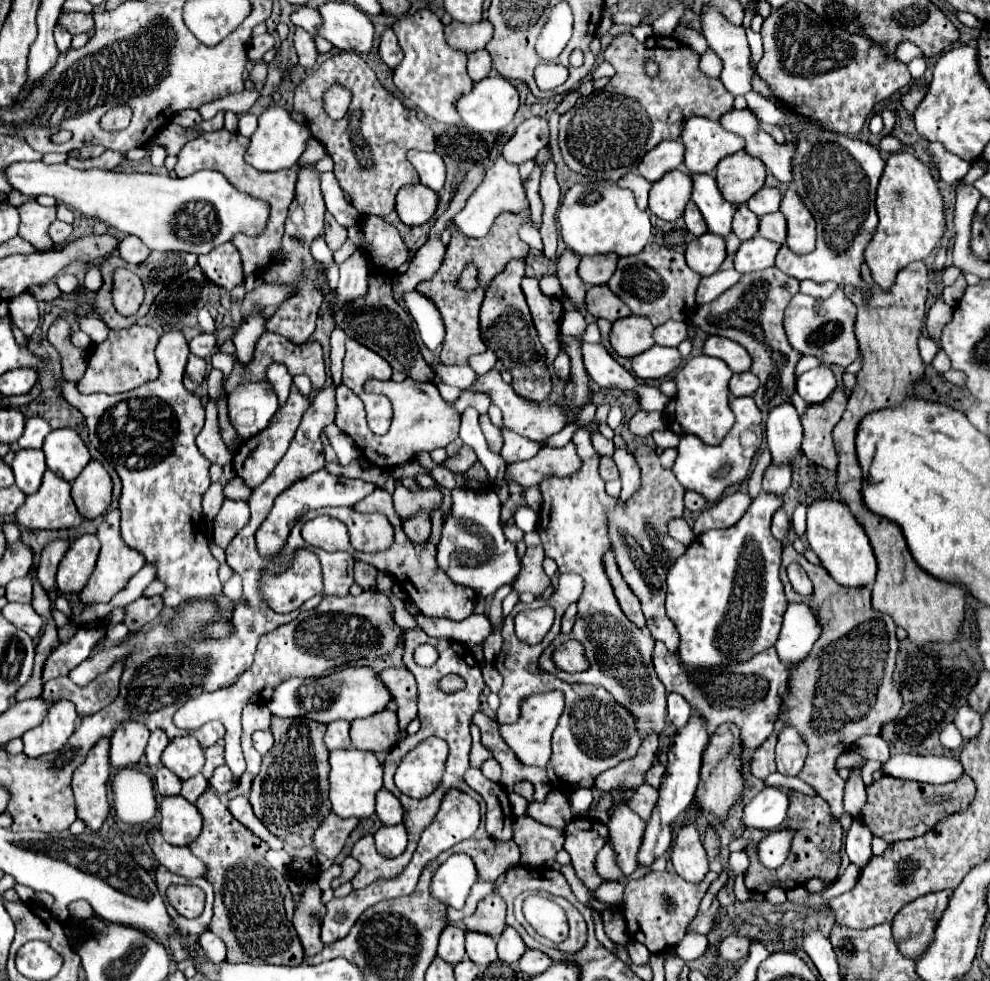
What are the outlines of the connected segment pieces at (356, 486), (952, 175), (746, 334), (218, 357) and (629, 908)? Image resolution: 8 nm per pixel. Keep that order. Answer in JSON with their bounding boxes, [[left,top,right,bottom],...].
[[256,470,374,556],[930,142,972,184],[692,266,800,412],[211,351,234,381],[622,870,718,954]]

